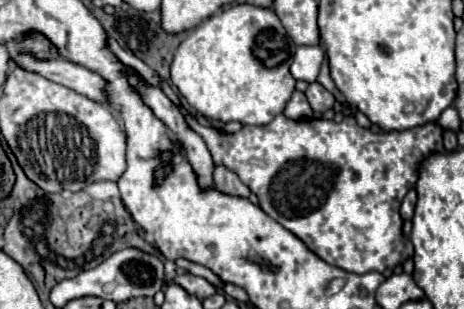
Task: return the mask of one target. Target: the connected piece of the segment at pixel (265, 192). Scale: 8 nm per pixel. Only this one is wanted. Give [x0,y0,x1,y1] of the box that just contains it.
[178,107,444,273]

